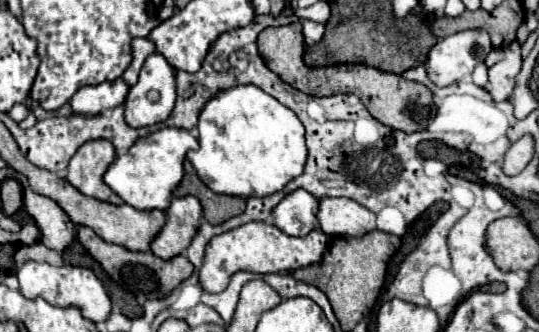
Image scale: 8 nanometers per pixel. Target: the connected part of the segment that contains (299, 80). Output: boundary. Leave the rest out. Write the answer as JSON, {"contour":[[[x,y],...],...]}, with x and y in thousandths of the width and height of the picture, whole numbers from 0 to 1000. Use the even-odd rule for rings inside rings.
{"contour":[[[540,69],[529,81],[495,81],[481,105],[481,160],[492,178],[495,202],[510,214],[529,250],[540,262],[584,286],[584,292],[610,292],[625,280],[655,280],[662,286],[673,316],[685,328],[685,340],[707,364],[711,377],[722,377],[729,389],[766,401],[792,383],[792,370],[807,352],[807,316],[800,274],[774,250],[748,238],[733,220],[714,220],[685,196],[618,196],[618,202],[573,202],[562,190],[566,160],[566,117],[558,93],[558,69]]]}

